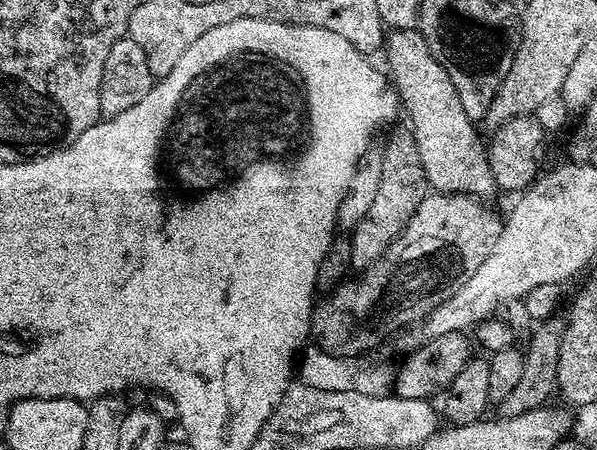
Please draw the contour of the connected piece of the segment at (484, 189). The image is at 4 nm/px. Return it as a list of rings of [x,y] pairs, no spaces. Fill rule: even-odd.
[[[419,29],[393,30],[386,38],[387,50],[387,73],[403,113],[405,110],[412,121],[410,129],[418,144],[418,156],[429,187],[441,194],[471,194],[473,198],[488,200],[498,190],[488,163],[488,151],[476,134],[477,123],[466,116],[446,68],[430,52],[430,44],[426,44]]]

